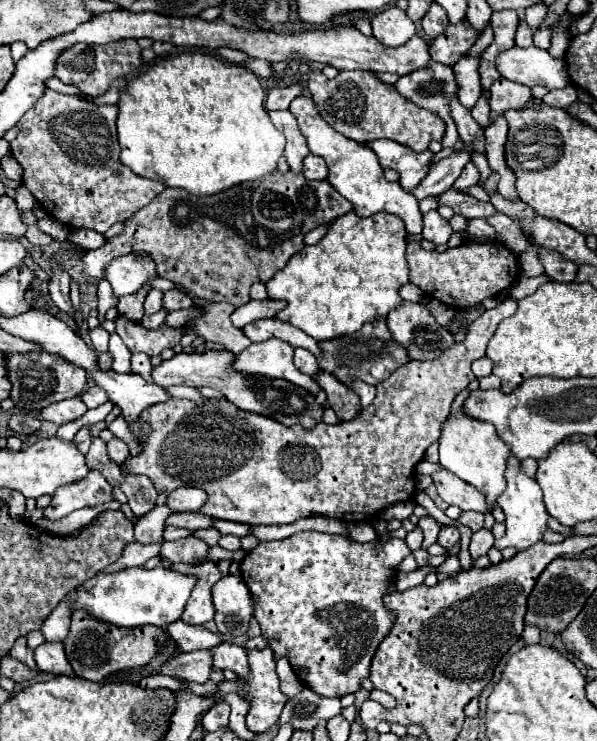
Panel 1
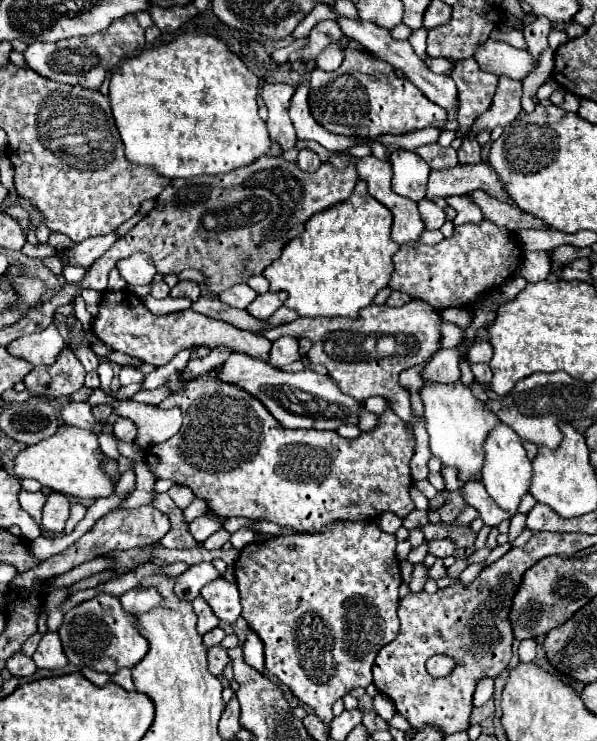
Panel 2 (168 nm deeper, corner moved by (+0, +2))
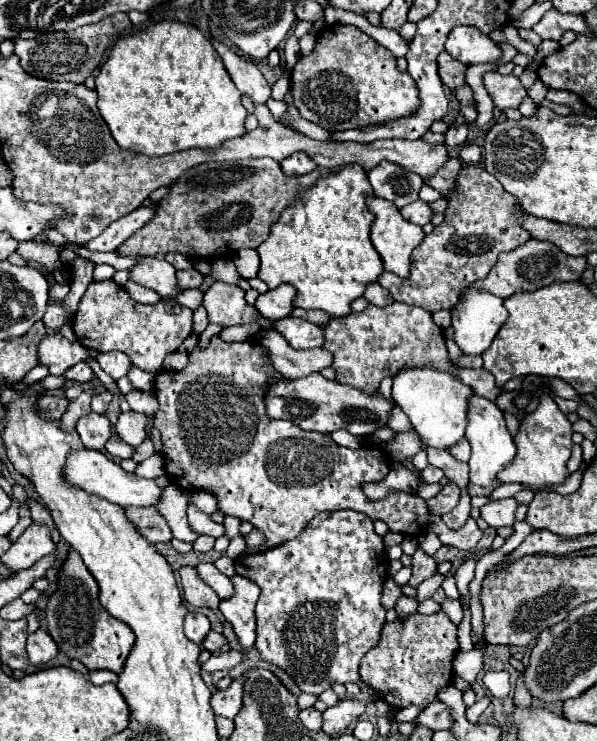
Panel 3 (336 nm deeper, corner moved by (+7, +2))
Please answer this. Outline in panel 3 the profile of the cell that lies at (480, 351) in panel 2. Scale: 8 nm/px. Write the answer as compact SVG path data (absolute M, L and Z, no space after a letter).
M469 289L463 299L451 309L451 327L453 339L465 355L481 355L507 321L507 311L503 307L503 299L497 299L493 293L483 289Z

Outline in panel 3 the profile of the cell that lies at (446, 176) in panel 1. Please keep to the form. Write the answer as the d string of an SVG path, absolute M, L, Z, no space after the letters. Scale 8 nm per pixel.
M491 71L483 75L483 85L493 103L503 111L509 107L519 107L521 101L527 97L525 87L515 75L501 75L497 71Z

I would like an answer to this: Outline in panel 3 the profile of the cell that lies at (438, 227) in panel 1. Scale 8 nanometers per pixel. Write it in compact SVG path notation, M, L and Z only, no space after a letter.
M413 201L413 203L405 205L405 207L401 207L399 211L401 211L401 215L403 215L407 221L411 221L411 223L415 223L415 225L421 225L421 227L423 227L425 223L429 223L429 221L431 221L431 215L433 215L431 207L429 207L425 201Z

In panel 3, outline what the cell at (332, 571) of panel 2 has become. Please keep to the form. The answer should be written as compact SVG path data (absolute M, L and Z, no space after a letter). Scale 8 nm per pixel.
M333 511L333 513L321 513L317 517L313 517L313 521L291 541L273 547L269 551L261 551L261 553L253 553L253 555L245 555L241 559L235 561L235 571L247 579L251 579L253 583L257 581L261 595L257 601L257 649L261 653L261 659L285 669L287 673L291 673L291 677L295 679L295 683L299 685L301 691L305 693L313 693L319 695L325 689L329 689L333 683L347 683L347 681L359 681L359 661L363 655L367 655L369 649L373 649L379 639L381 639L381 629L385 623L385 609L381 607L381 591L383 591L383 583L387 579L387 567L389 567L389 559L385 553L385 545L383 539L373 531L373 521L367 515L361 515L357 511Z

